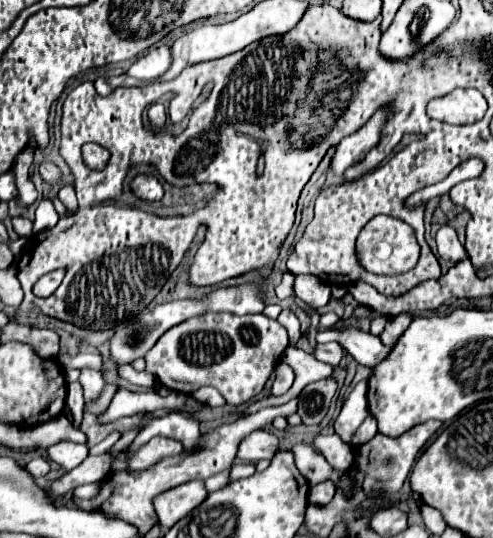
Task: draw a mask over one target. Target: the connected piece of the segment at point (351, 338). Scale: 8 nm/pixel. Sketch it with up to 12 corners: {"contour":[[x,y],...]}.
{"contour":[[351,326],[321,330],[317,342],[337,342],[359,364],[375,366],[391,348]]}

